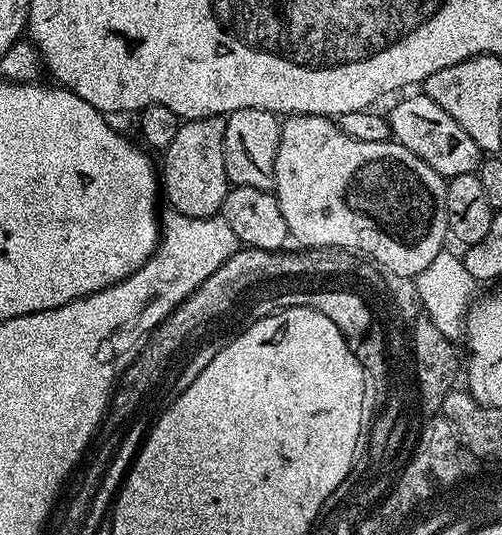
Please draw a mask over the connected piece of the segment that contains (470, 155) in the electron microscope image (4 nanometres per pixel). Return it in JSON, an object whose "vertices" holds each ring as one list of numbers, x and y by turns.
{"vertices":[[414,91,411,97,398,101,388,112,390,123,390,136,393,140,399,141,412,155,424,159,432,171,436,171,444,178,452,178,456,175,468,175,477,173,482,166,484,154,482,148,475,143,472,135,440,107,440,103,432,103,432,99,426,96,425,92]]}

